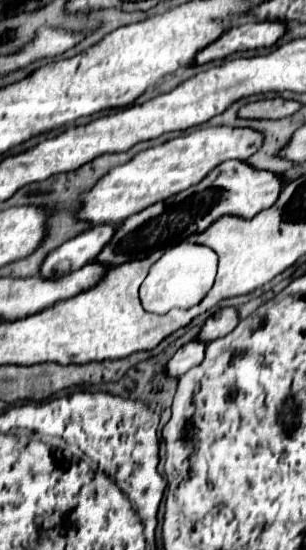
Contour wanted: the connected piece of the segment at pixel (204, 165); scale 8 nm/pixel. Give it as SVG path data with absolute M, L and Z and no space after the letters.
M217 125L217 127L197 129L189 135L179 135L161 145L149 147L137 153L129 163L115 167L113 171L109 171L105 177L99 179L99 183L85 195L79 219L89 221L93 225L127 219L133 213L139 213L141 209L157 201L165 201L173 193L181 193L197 185L197 181L203 181L207 173L213 171L221 161L249 159L261 149L263 141L265 137L257 129Z

